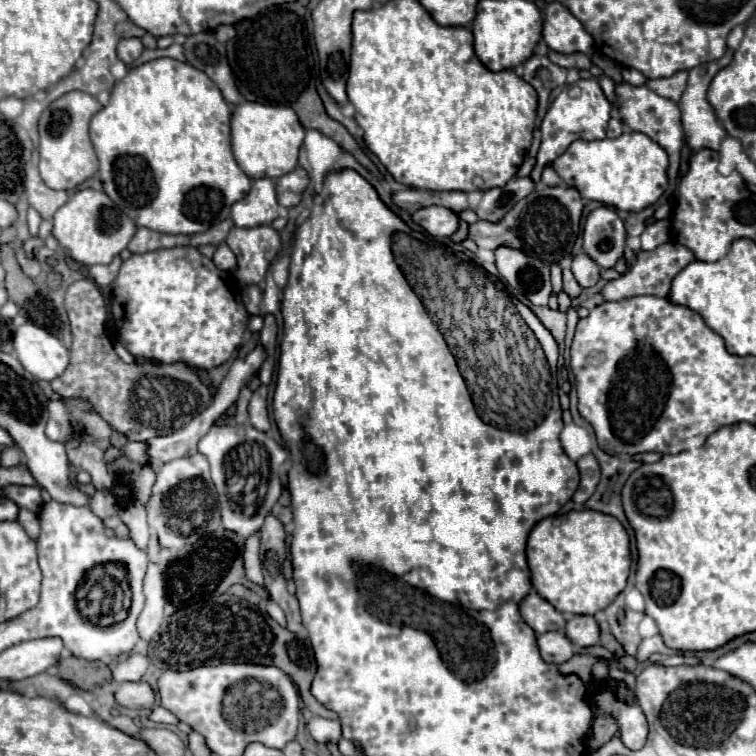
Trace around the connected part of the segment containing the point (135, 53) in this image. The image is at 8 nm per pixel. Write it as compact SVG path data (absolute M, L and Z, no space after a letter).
M126 38L126 40L118 42L118 58L124 64L132 64L142 54L142 50L144 50L144 46L142 46L140 38Z

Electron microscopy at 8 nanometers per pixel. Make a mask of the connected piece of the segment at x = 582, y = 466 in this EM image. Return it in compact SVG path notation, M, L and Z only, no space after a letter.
M592 454L580 458L576 464L578 464L578 470L580 470L580 486L578 486L572 500L576 504L584 504L592 496L592 492L596 490L596 484L600 480L600 466L598 466L598 462Z

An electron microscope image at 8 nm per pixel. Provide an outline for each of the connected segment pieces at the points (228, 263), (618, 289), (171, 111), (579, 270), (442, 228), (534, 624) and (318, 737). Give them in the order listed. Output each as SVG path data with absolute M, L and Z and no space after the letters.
M218 244L214 252L214 264L224 272L236 272L236 256L226 244Z
M666 242L662 246L658 246L656 250L652 252L644 252L640 250L636 254L636 262L634 266L622 274L618 280L610 280L606 282L606 286L600 290L602 298L606 302L616 302L616 300L624 300L624 298L632 298L632 296L642 296L642 294L650 294L650 296L668 296L670 292L670 284L674 280L674 276L684 270L690 262L694 262L694 254L682 246L682 244L676 244L676 242Z
M158 58L146 64L140 64L136 68L132 68L124 80L120 80L112 94L110 94L110 102L108 106L104 106L90 122L90 140L92 146L96 150L98 162L100 162L100 170L98 170L98 178L104 184L104 192L108 194L108 198L122 210L126 212L130 218L134 218L134 222L138 226L156 230L156 232L164 232L164 234L198 234L198 232L206 232L212 224L222 222L230 216L230 208L234 202L242 200L248 190L250 190L250 178L240 170L240 166L234 160L232 148L230 148L230 106L226 104L226 100L222 98L220 90L216 88L216 84L198 68L192 68L186 62L178 62L174 58Z
M586 254L574 256L572 272L574 272L574 278L578 280L578 284L582 288L594 286L600 280L600 266L590 256L586 256Z
M428 206L416 210L412 220L432 236L452 236L458 230L458 216L444 206Z
M534 590L520 602L520 614L522 620L538 634L550 632L550 630L564 630L564 616L554 610L552 604L548 604L544 598L540 598Z
M314 716L310 722L308 722L308 730L310 730L310 736L318 742L318 744L336 744L340 738L342 738L342 728L340 728L340 722L338 720L326 720L322 716Z

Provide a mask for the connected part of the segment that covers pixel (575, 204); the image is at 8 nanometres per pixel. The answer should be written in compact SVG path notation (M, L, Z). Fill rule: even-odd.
M538 184L532 194L514 204L508 216L500 220L500 224L488 224L488 220L478 220L476 224L472 224L470 238L480 248L496 250L500 248L500 244L508 244L510 248L520 248L522 252L528 252L528 256L536 256L538 260L556 264L574 248L576 236L580 232L582 208L582 198L576 188L570 188L566 184L554 188Z

